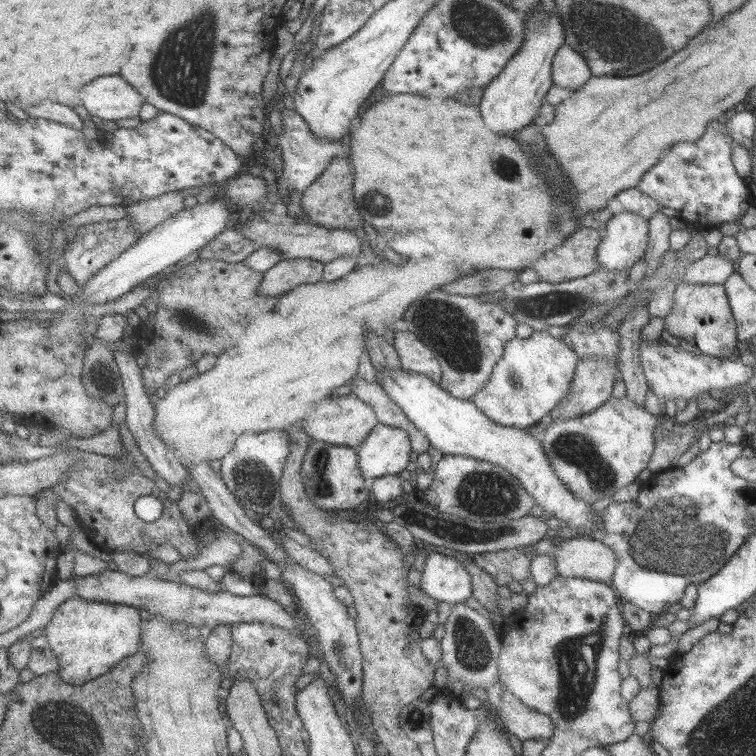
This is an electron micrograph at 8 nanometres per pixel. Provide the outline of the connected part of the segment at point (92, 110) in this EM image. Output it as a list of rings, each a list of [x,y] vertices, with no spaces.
[[[119,74],[93,80],[81,90],[80,97],[91,115],[112,121],[137,118],[146,103],[140,91]]]

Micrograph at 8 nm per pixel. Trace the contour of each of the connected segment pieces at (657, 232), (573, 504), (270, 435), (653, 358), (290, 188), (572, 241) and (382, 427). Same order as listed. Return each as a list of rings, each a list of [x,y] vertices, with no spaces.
[[[655,211],[647,221],[648,243],[644,252],[647,267],[644,277],[653,274],[655,268],[659,266],[657,259],[669,249],[668,236],[672,231],[669,227],[669,217],[663,214],[662,211]]]
[[[402,369],[397,372],[383,370],[383,380],[377,379],[377,382],[412,422],[412,426],[420,430],[429,445],[442,455],[460,455],[498,464],[520,482],[536,504],[543,507],[543,512],[549,512],[559,522],[567,522],[567,527],[571,530],[582,528],[582,532],[575,537],[590,537],[590,532],[595,530],[591,523],[599,515],[593,515],[589,511],[591,504],[573,498],[558,480],[541,451],[539,437],[530,436],[523,429],[495,424],[471,400],[455,398],[423,374],[405,372]]]
[[[288,429],[247,432],[237,439],[233,451],[222,460],[222,477],[229,490],[247,510],[253,510],[259,517],[273,516],[283,507],[280,480],[284,477],[284,468],[291,457],[291,440],[287,433]]]
[[[662,338],[657,341],[639,340],[637,356],[648,390],[658,398],[663,406],[664,398],[675,399],[682,397],[686,401],[699,393],[708,392],[711,395],[722,394],[725,387],[746,387],[753,376],[753,368],[745,366],[739,358],[734,362],[725,358],[707,356],[705,354],[687,353],[665,344]]]
[[[286,109],[281,114],[283,120],[282,136],[278,140],[278,145],[283,149],[285,161],[284,173],[279,178],[278,195],[279,198],[274,204],[274,210],[285,211],[288,196],[295,191],[305,192],[327,170],[331,161],[341,150],[341,141],[330,141],[329,139],[317,138],[310,124],[296,110]]]
[[[580,226],[565,239],[561,246],[544,252],[529,268],[539,275],[539,280],[550,283],[567,282],[591,274],[600,268],[600,264],[597,262],[597,247],[601,235],[600,230]]]
[[[380,423],[357,452],[365,478],[399,474],[410,462],[411,443],[403,427]]]

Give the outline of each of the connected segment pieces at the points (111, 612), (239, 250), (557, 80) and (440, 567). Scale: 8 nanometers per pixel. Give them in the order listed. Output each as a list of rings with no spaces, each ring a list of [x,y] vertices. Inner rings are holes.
[[[81,597],[70,598],[56,610],[52,621],[46,626],[46,635],[61,661],[59,676],[62,676],[65,682],[74,685],[82,685],[91,679],[102,677],[125,658],[141,651],[145,625],[146,614],[137,607],[114,602],[90,601]]]
[[[233,227],[224,230],[220,236],[205,245],[200,250],[197,260],[223,260],[236,263],[249,258],[254,250],[255,246],[251,244],[246,234]]]
[[[562,44],[552,60],[552,85],[577,90],[589,77],[590,68],[585,59],[569,45]]]
[[[432,551],[421,572],[420,590],[438,602],[456,605],[472,596],[471,579],[465,567],[453,557]]]

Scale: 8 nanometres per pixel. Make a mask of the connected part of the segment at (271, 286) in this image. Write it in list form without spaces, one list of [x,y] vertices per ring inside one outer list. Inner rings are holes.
[[[283,259],[265,273],[261,283],[261,294],[280,297],[296,286],[315,284],[323,280],[325,263],[317,259]]]

